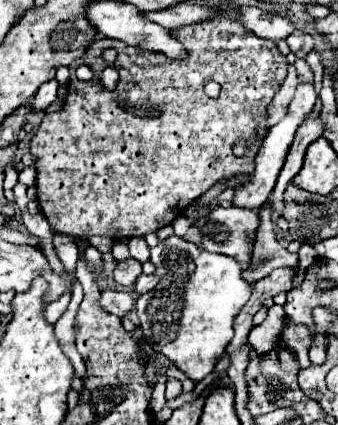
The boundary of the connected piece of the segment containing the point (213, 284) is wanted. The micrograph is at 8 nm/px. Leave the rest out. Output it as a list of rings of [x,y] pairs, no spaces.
[[[176,235],[152,247],[150,261],[156,265],[160,283],[136,301],[142,333],[154,351],[174,361],[188,379],[200,383],[224,355],[224,347],[234,335],[232,321],[250,299],[252,285],[242,279],[242,267],[232,257],[202,251]]]

